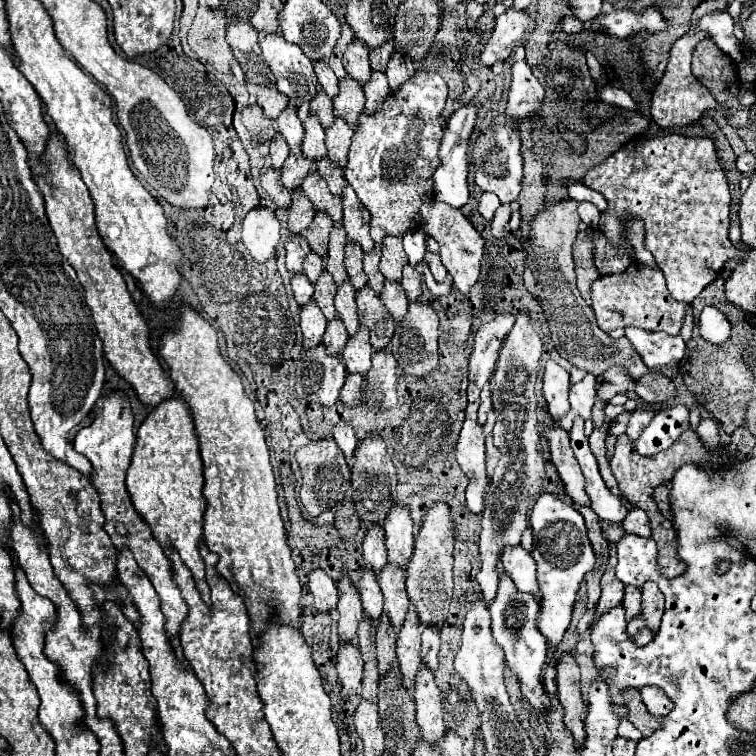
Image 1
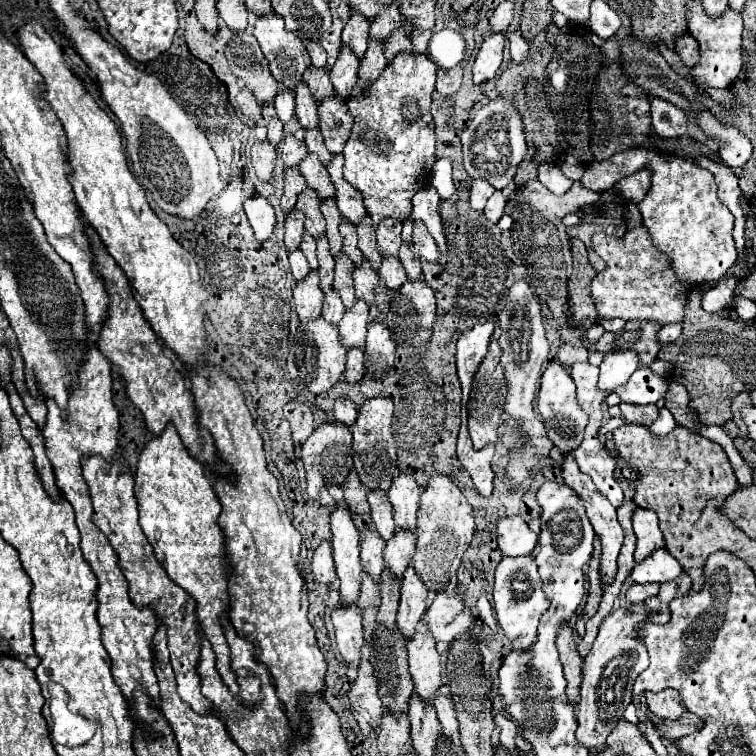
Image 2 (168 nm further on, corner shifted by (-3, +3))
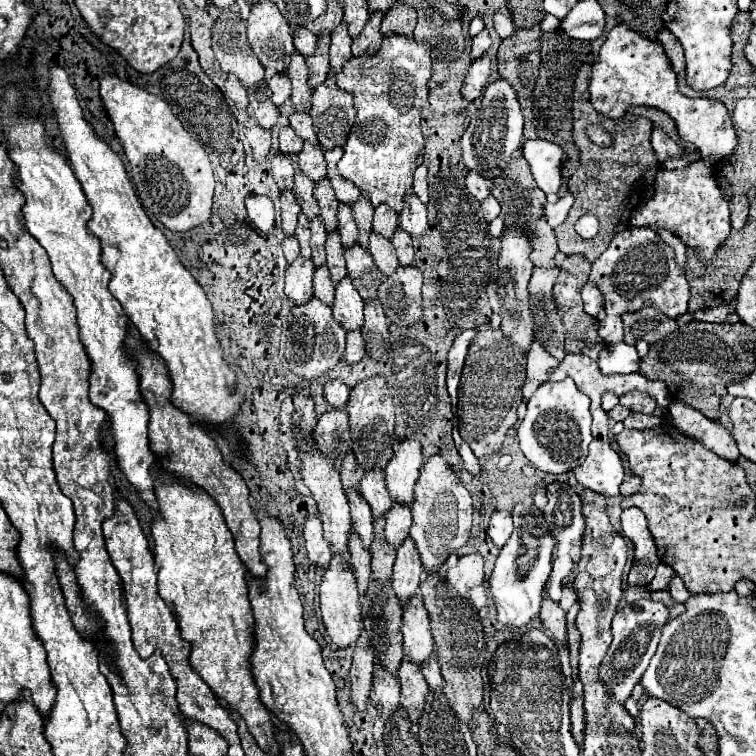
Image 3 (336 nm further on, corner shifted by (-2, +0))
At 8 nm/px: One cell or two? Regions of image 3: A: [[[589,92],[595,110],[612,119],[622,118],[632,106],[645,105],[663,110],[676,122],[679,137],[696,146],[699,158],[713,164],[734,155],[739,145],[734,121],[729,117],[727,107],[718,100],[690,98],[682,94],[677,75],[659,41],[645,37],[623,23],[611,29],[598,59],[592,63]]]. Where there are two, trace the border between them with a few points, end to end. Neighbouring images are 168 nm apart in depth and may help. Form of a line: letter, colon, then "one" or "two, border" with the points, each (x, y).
A: one

